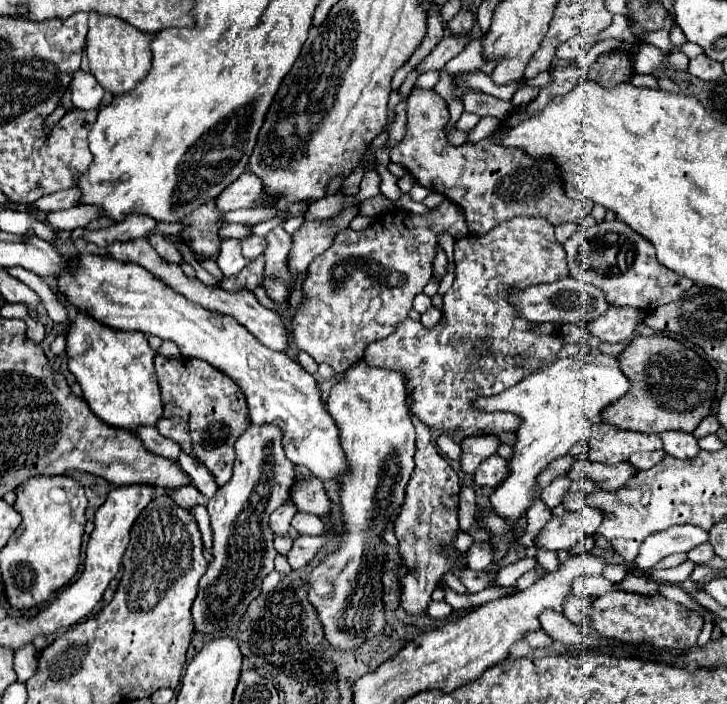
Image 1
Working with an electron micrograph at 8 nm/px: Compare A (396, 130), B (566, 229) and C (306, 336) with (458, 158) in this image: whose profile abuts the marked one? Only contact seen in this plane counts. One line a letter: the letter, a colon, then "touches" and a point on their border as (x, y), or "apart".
A: touches (405, 125)
B: touches (565, 222)
C: touches (463, 213)

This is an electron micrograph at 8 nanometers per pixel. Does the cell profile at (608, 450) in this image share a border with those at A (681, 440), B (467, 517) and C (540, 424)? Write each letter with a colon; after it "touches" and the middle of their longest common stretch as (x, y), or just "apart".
A: touches (661, 441)
B: apart
C: touches (591, 429)

